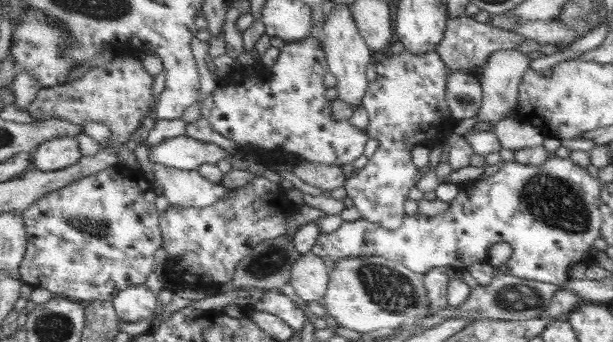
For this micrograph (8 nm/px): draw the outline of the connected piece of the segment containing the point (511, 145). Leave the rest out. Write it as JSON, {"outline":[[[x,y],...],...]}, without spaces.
{"outline":[[[504,118],[492,126],[492,132],[500,140],[502,148],[510,152],[542,146],[542,140],[544,140],[538,128],[530,126],[526,120],[520,120],[520,118]]]}

